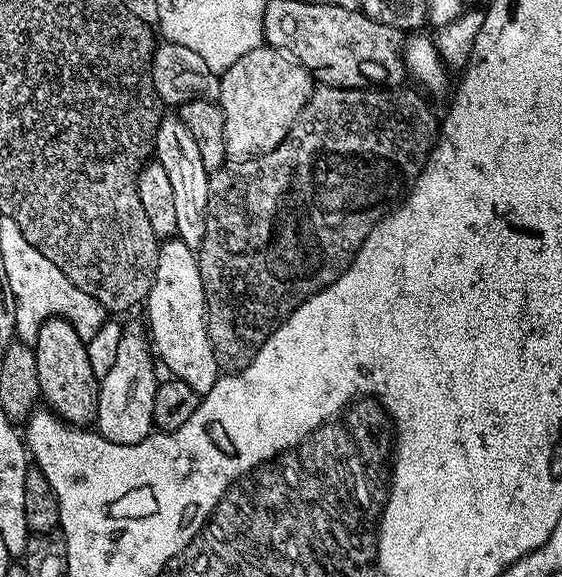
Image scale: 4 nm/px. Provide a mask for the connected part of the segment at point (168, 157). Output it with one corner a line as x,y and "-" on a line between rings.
161,117
160,127
156,133
154,158
162,164
162,168
166,168
166,173
170,176
170,184
174,184
174,205
178,215
176,234
179,241
184,242
192,250
199,251
208,227
208,175
210,172
202,164
202,155
198,152
198,144
194,144
194,136
190,136
190,128
182,124
180,117

